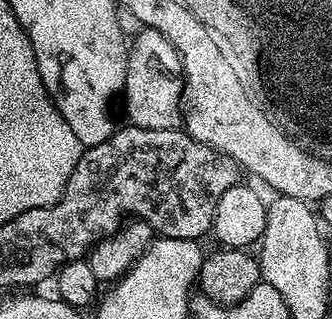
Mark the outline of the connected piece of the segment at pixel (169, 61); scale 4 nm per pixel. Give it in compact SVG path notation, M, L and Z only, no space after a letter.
M143 28L141 33L137 33L129 42L128 52L126 54L126 88L124 90L124 101L126 97L126 113L129 124L139 125L140 127L148 127L149 129L177 129L182 119L182 86L184 78L182 76L182 60L176 51L176 47L172 47L172 43L168 43L168 39L164 39L164 35L160 35L158 29Z

